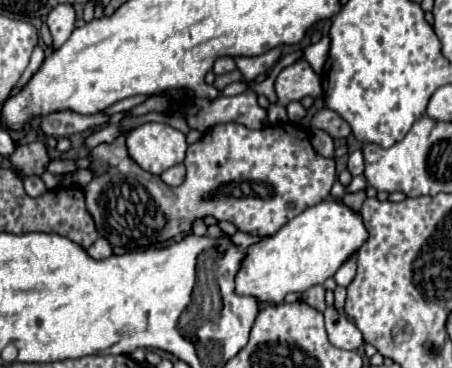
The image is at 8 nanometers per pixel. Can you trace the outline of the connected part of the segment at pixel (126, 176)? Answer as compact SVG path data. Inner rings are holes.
M235 123L215 125L205 139L188 146L183 162L186 167L185 183L179 187L165 187L161 177L143 171L129 157L125 137L127 131L121 131L111 143L99 143L89 151L89 169L93 171L93 179L85 187L85 201L97 233L113 247L123 247L129 251L161 245L179 235L187 235L193 229L195 219L205 219L209 215L217 221L229 221L239 231L249 235L273 235L287 221L291 221L291 217L327 199L335 183L335 159L321 157L313 149L309 135L293 123L267 125L257 131Z

